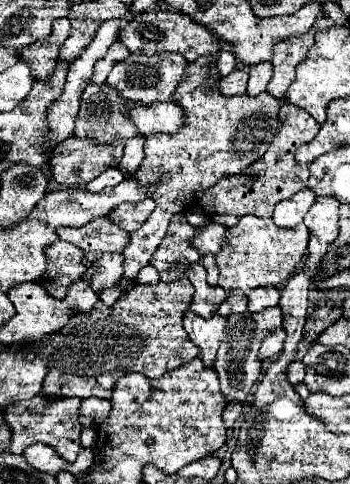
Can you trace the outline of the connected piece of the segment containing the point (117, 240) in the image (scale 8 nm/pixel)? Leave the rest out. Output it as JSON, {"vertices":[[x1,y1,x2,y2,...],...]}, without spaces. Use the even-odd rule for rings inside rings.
{"vertices":[[98,217,78,229,76,227,58,229,58,237,62,241,68,241,80,247,86,255,84,257,86,265,90,265,106,251,124,251,126,245,130,243,130,235,108,217]]}

